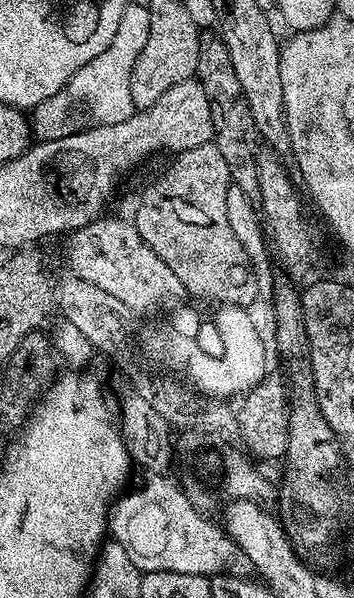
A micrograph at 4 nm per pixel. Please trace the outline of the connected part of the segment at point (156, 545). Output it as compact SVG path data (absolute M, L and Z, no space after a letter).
M151 474L143 487L127 490L113 504L108 520L113 542L124 545L124 553L128 553L132 565L143 573L167 571L213 577L233 572L237 568L234 566L243 562L241 549L217 522L205 519L197 511L195 500L171 479Z

